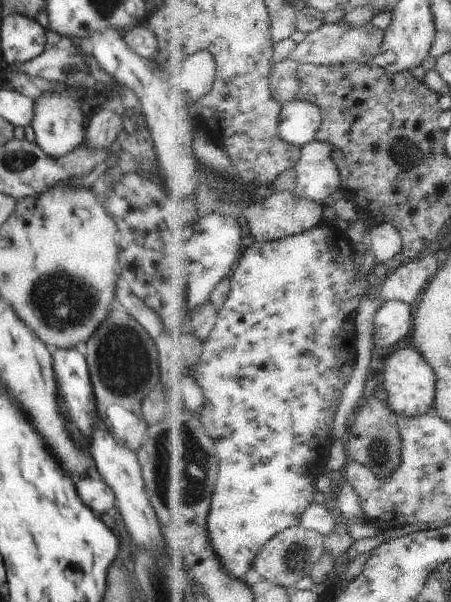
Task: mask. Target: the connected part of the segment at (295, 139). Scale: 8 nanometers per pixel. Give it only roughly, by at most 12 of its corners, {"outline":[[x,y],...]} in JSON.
{"outline":[[296,98],[281,113],[281,136],[304,147],[317,139],[325,116]]}

